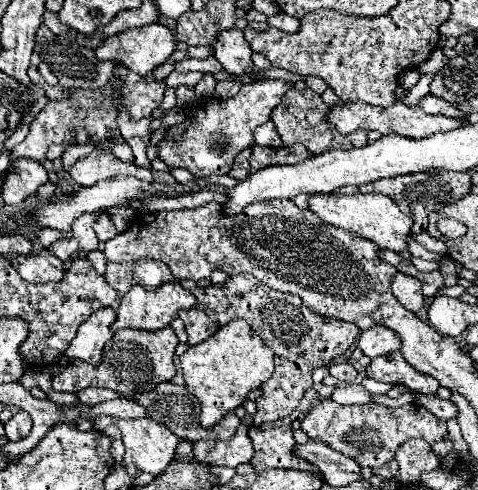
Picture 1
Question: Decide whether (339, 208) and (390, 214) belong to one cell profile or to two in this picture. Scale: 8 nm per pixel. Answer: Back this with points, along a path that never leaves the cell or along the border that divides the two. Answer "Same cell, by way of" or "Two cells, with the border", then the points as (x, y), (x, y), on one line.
Same cell, by way of (364, 215)

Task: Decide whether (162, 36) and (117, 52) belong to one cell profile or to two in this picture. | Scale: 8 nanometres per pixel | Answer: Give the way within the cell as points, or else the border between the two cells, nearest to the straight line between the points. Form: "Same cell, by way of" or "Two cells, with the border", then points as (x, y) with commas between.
Same cell, by way of (154, 47), (123, 55)

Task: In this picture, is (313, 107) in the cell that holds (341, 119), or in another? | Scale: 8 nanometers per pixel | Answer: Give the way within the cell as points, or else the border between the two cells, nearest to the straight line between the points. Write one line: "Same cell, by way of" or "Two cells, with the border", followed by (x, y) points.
Two cells, with the border (329, 106), (327, 120), (333, 128), (337, 129), (337, 132), (343, 133), (344, 135), (354, 134), (354, 132), (358, 130), (364, 130), (367, 132)

